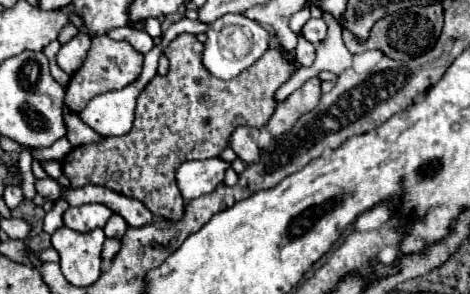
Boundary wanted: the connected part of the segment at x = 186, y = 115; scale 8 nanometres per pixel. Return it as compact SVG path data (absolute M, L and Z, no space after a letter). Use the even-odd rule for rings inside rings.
M178 34L166 48L164 56L170 60L170 72L166 76L156 76L138 96L134 126L128 134L118 138L104 138L98 144L76 146L62 160L62 172L70 180L72 188L82 188L88 184L98 184L110 188L128 198L140 200L156 218L166 218L178 222L184 214L184 198L174 182L174 170L188 160L196 158L216 158L228 146L230 134L238 126L256 126L262 128L276 108L274 94L276 90L290 80L290 76L300 68L296 52L286 50L284 46L268 48L266 54L248 70L244 70L234 80L214 78L202 66L202 42L194 34Z

